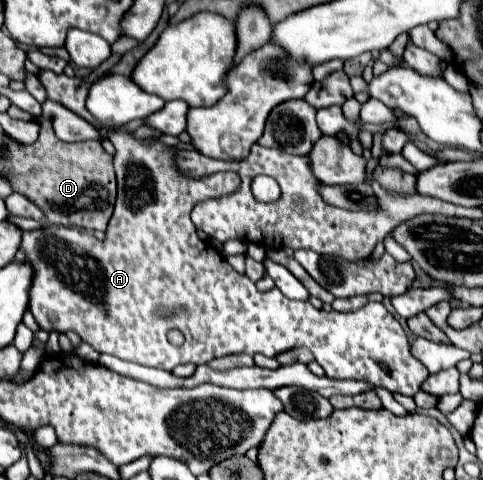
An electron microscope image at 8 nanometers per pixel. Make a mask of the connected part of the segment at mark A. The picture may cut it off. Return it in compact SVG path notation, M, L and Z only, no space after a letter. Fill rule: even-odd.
M111 132L109 134L109 140L113 142L115 146L115 172L117 172L117 186L119 186L119 192L117 192L117 202L115 202L115 212L109 220L109 226L107 226L107 232L105 232L105 238L103 240L97 240L93 236L93 232L89 230L81 230L81 228L65 228L65 226L53 226L53 224L47 224L39 230L29 230L29 232L23 232L23 242L21 242L21 250L25 252L25 258L33 270L33 278L31 278L31 286L29 286L29 310L33 312L37 324L43 328L43 330L57 330L57 332L67 332L67 330L73 330L77 332L87 344L91 344L97 352L105 352L105 354L111 354L111 356L117 356L121 360L129 360L129 362L137 362L137 364L143 364L143 366L153 366L153 368L163 368L163 370L173 370L177 364L185 364L185 362L193 362L193 364L207 364L211 360L215 360L217 356L229 356L229 354L265 354L269 358L285 352L285 350L291 350L291 348L297 348L297 346L305 346L313 352L315 360L325 368L325 374L329 378L341 378L341 380L365 380L373 386L381 386L381 388L387 388L389 392L393 394L405 394L405 396L415 396L419 390L421 390L421 384L425 382L425 378L429 376L427 368L417 362L411 352L409 352L409 344L407 344L407 336L401 328L401 324L387 312L387 308L381 304L381 302L369 302L365 304L361 310L357 312L325 312L325 310L317 310L311 306L311 302L297 302L297 300L289 300L285 298L277 288L269 290L269 292L259 292L255 288L255 284L245 276L245 274L239 274L235 272L233 268L229 268L229 262L225 260L225 256L221 252L217 252L211 244L203 242L197 232L195 232L195 224L191 222L191 210L197 202L203 202L203 200L209 200L209 198L221 198L221 196L227 196L227 194L233 194L237 192L237 188L241 186L241 178L237 172L217 172L213 176L207 176L205 180L185 180L183 176L177 176L177 172L173 172L173 152L161 144L153 144L153 146L145 146L141 144L139 140L131 138L129 134L123 134L123 132ZM159 306L165 306L165 308L177 308L181 312L181 316L171 316L171 318L161 318L157 316L157 308ZM169 330L179 330L183 332L185 336L185 344L183 346L173 346L167 338Z

